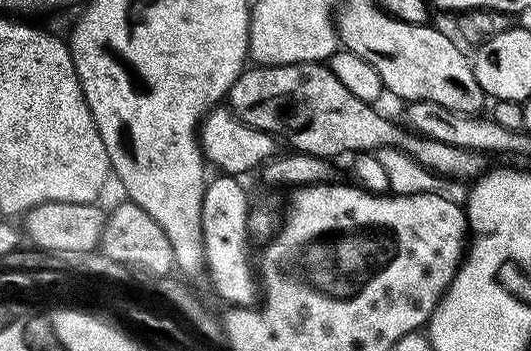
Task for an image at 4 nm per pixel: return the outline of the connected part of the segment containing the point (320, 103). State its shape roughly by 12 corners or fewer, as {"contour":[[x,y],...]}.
{"contour":[[323,63],[244,68],[229,108],[336,159],[397,148],[464,183],[488,154],[422,137]]}

